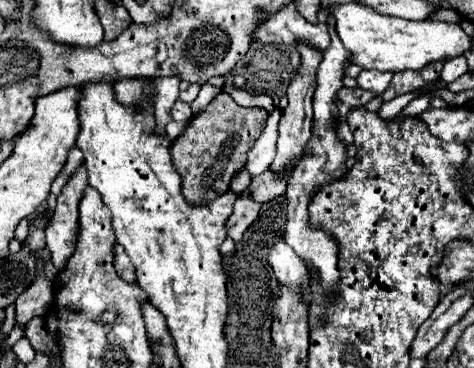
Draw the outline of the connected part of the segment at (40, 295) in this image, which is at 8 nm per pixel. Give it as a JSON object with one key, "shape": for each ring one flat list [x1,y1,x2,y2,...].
{"shape":[[38,258,38,280,16,300,16,326,20,326,22,330,26,328,26,324,34,318,34,316,42,316,54,300,54,290,52,290,52,282,48,282,44,278,44,264]]}

